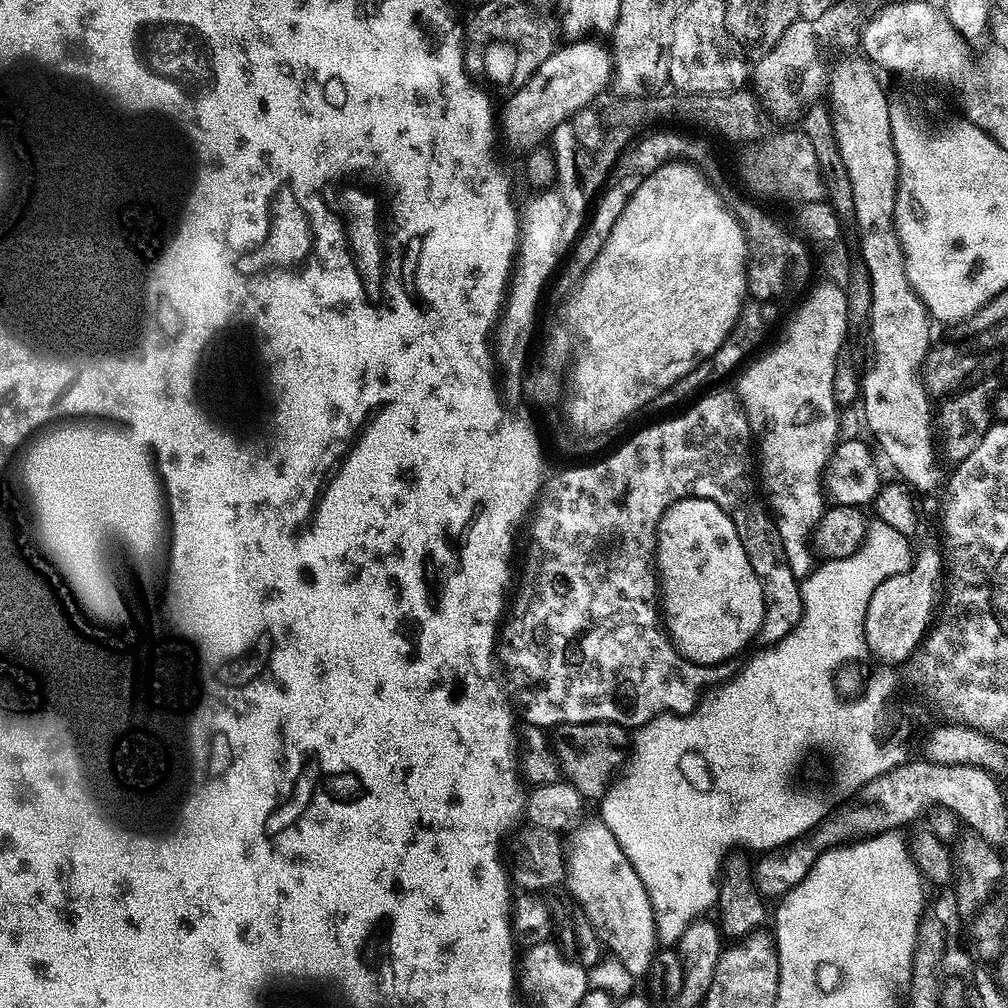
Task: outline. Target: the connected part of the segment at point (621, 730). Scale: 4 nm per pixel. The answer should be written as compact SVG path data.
M578 722L557 724L551 729L550 743L552 753L560 763L561 777L578 789L585 801L596 802L607 790L614 773L625 763L630 736L622 724Z

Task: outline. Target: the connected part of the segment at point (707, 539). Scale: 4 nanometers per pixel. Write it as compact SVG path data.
M689 496L686 499L680 499L672 503L666 511L663 512L659 520L659 528L656 531L656 568L658 579L658 600L660 603L660 613L662 624L669 636L669 640L678 650L680 656L686 657L688 661L694 661L695 664L713 666L734 655L742 648L746 647L750 640L754 640L764 622L765 606L767 600L764 594L763 581L757 576L750 563L750 558L746 554L746 548L740 540L736 523L723 508L723 505L714 502L712 499L698 499L696 496Z

